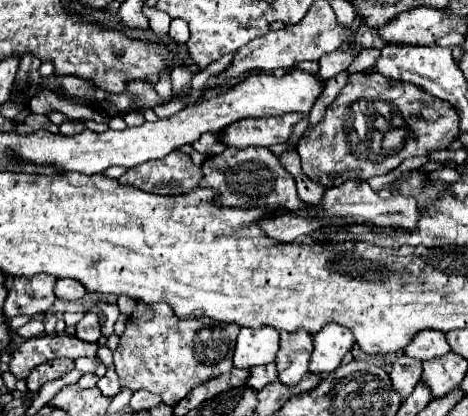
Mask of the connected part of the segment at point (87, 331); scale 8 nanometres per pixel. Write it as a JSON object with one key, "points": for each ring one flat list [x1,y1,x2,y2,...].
{"points":[[87,313,79,323,77,323,77,337,83,339,83,341,89,341,89,343,97,343,99,337,101,337,101,331,99,331,99,317,95,313]]}

